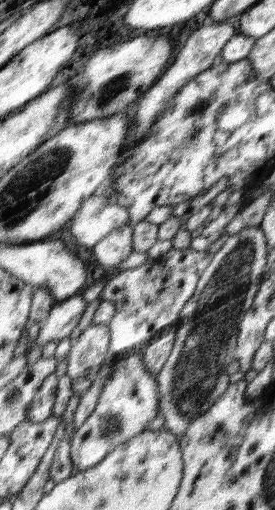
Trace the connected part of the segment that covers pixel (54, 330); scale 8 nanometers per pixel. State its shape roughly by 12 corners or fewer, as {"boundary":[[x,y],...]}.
{"boundary":[[81,293],[56,302],[30,342],[67,339],[87,305]]}

